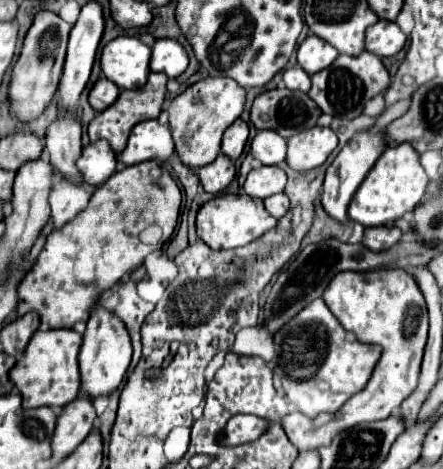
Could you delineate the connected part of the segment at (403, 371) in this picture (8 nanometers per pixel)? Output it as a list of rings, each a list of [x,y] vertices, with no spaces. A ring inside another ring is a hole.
[[[405,269],[377,271],[343,271],[337,273],[325,287],[323,301],[339,319],[339,323],[357,335],[361,343],[383,347],[383,355],[373,371],[373,377],[363,391],[355,393],[337,413],[321,413],[309,419],[303,413],[291,413],[283,419],[283,429],[297,451],[315,451],[333,441],[337,431],[355,427],[357,423],[381,421],[395,413],[405,397],[417,387],[423,349],[427,343],[427,307],[417,281]]]

